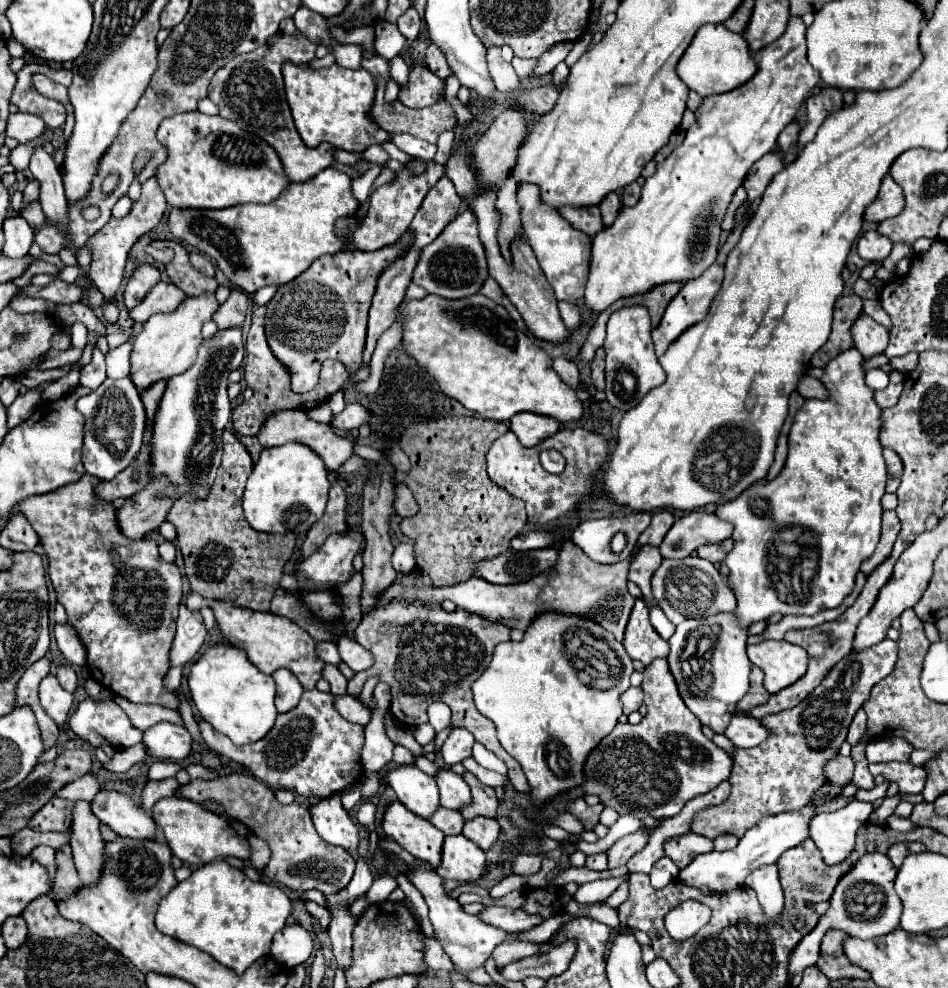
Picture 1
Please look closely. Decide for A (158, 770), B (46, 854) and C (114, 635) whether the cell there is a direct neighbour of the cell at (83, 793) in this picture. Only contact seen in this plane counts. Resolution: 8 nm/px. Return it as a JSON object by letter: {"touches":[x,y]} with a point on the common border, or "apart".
{"A":"apart","B":"apart","C":"apart"}

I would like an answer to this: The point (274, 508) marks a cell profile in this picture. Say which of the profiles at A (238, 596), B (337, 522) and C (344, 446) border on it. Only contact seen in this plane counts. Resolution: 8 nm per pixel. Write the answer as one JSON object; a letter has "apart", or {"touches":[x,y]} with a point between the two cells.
{"A":{"touches":[246,518]},"B":{"touches":[322,514]},"C":{"touches":[306,447]}}

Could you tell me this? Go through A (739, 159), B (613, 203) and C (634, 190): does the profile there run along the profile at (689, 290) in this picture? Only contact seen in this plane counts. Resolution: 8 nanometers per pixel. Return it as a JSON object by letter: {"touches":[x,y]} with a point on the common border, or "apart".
{"A":{"touches":[699,275]},"B":"apart","C":"apart"}

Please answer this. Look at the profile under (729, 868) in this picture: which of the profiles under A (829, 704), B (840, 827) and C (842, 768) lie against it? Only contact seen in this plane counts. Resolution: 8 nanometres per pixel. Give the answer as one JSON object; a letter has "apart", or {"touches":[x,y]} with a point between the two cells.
{"A":{"touches":[786,810]},"B":{"touches":[810,824]},"C":{"touches":[836,783]}}

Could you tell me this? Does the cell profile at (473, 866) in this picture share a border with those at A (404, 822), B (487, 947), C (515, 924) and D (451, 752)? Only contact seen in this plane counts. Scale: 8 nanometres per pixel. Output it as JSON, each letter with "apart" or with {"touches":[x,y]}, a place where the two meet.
{"A":{"touches":[441,853]},"B":{"touches":[439,875]},"C":"apart","D":"apart"}

